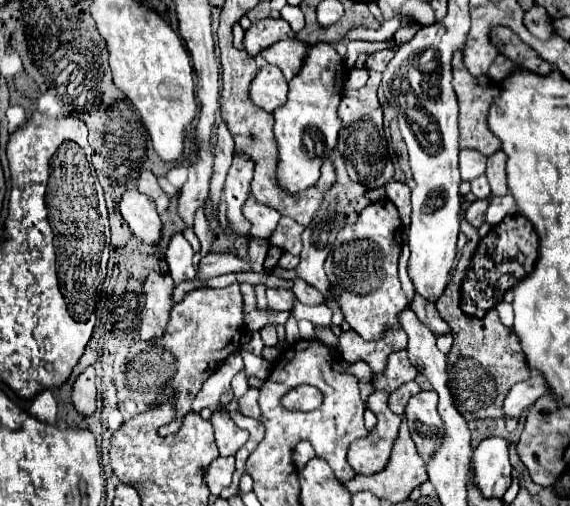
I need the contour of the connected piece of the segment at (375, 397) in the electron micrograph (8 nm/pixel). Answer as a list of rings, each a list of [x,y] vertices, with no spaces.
[[[379,390],[368,397],[366,406],[376,413],[376,427],[348,447],[348,463],[358,475],[374,475],[388,461],[392,439],[396,439],[402,421],[400,415],[388,409],[388,397],[388,393]]]

